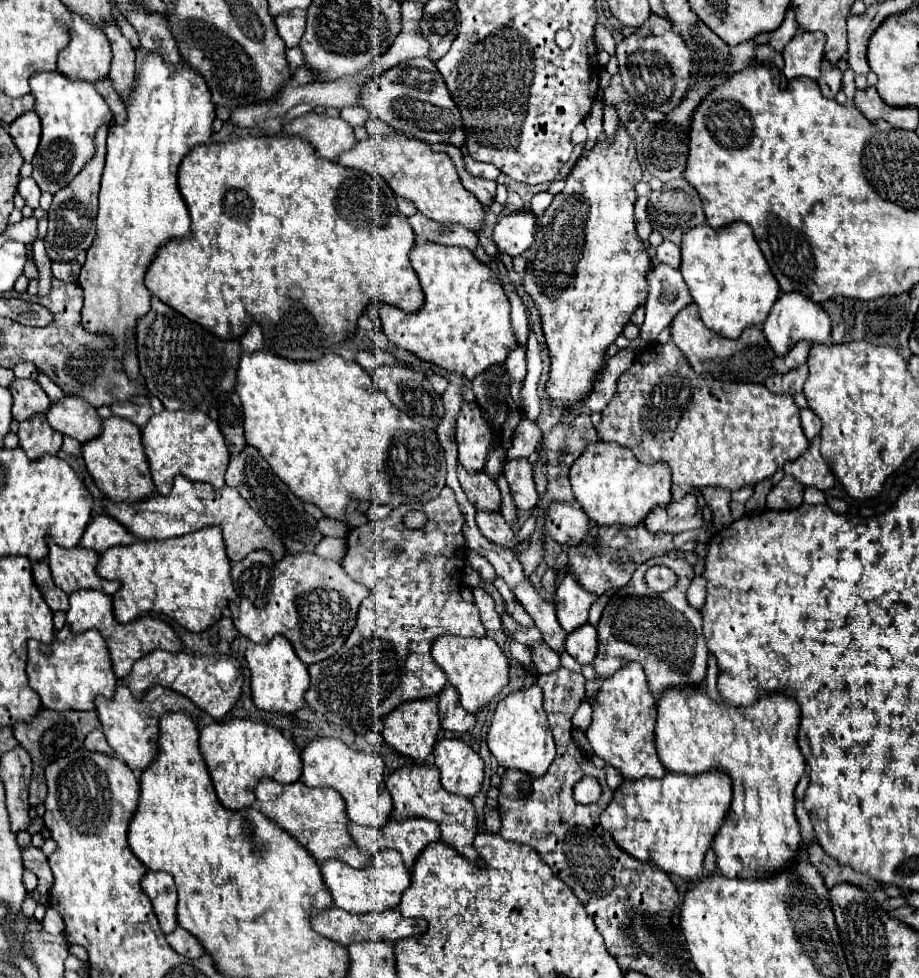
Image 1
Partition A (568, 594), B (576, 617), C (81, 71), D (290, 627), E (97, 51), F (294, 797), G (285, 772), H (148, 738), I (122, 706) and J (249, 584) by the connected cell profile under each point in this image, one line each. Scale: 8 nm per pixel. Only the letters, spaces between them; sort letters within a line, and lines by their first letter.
A B
C E
D J
F
G
H I

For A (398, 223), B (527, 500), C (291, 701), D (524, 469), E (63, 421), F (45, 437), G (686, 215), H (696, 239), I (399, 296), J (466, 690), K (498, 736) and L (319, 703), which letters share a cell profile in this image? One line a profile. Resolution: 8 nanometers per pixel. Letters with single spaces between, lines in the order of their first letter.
A I
B D
C
E
F
G
H
J
K
L

